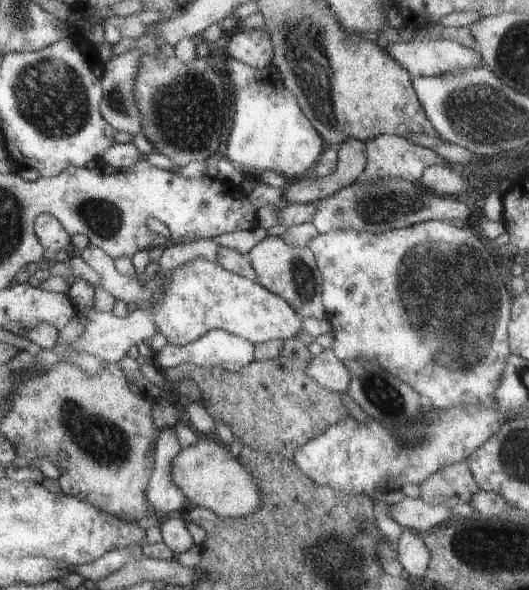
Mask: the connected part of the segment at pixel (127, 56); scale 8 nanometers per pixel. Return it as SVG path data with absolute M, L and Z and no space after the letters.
M137 49L125 51L121 55L115 55L111 61L103 65L103 77L101 77L101 89L103 89L103 97L99 101L101 117L109 123L111 129L115 129L115 133L131 133L133 137L141 133L141 113L137 109L133 95L133 85L139 65L141 65L141 53Z

